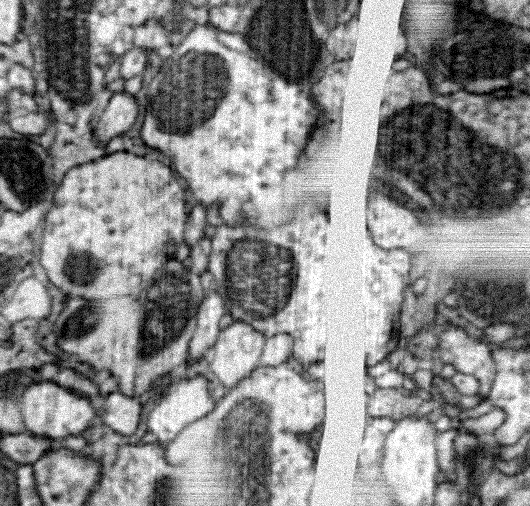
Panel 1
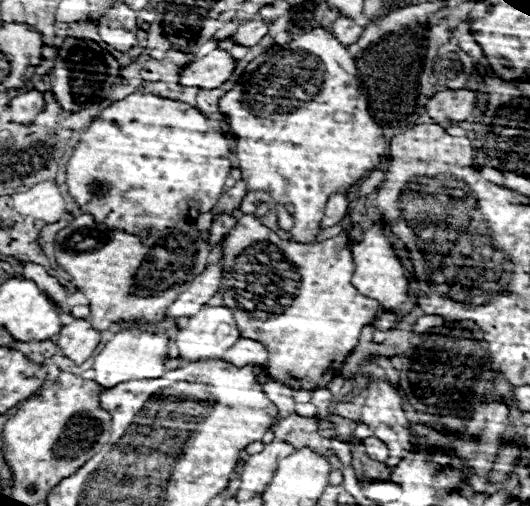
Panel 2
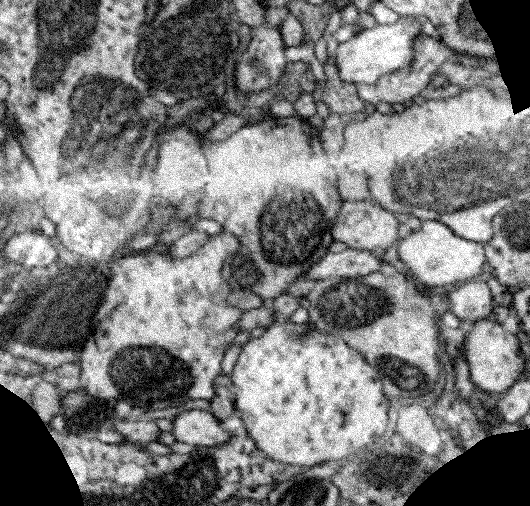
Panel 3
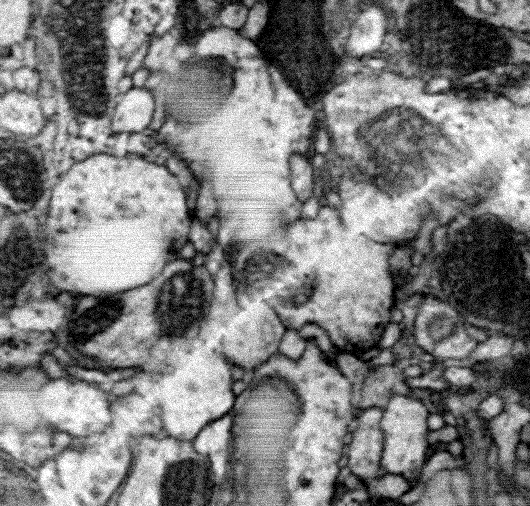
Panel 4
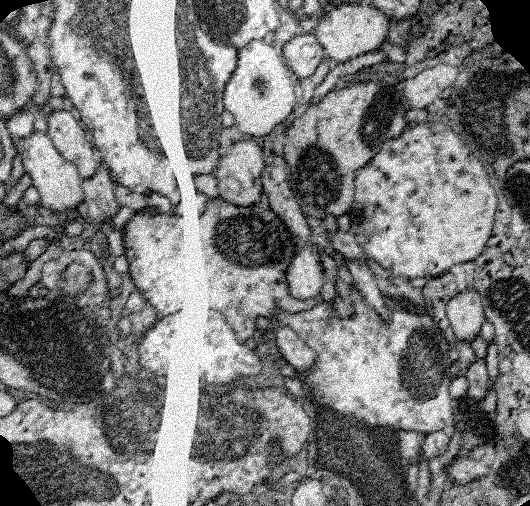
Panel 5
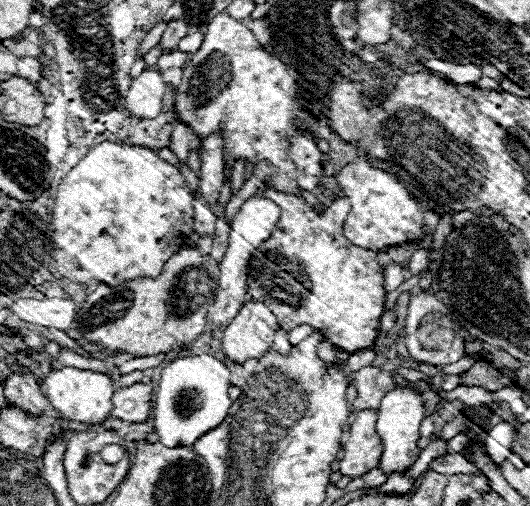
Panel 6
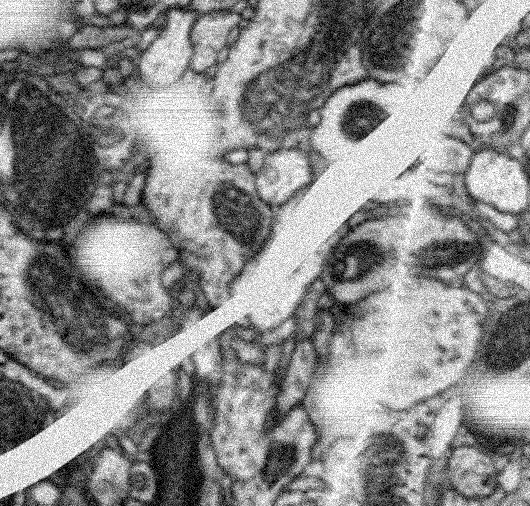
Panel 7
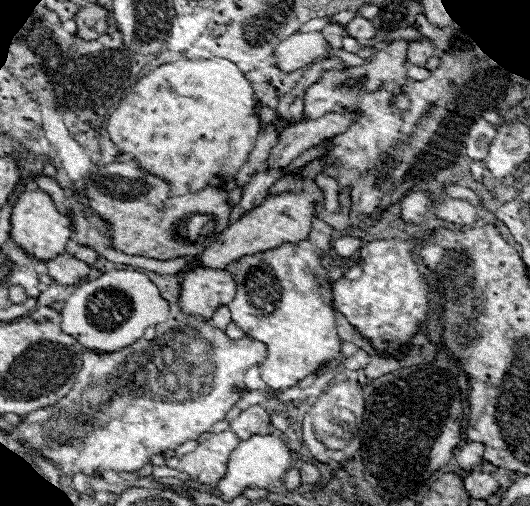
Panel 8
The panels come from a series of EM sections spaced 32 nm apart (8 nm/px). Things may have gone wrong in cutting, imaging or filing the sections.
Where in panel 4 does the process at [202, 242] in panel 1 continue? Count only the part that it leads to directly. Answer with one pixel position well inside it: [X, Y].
[203, 240]

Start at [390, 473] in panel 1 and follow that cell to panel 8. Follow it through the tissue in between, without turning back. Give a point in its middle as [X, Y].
[258, 461]

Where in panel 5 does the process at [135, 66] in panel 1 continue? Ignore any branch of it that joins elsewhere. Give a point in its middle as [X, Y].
[475, 376]

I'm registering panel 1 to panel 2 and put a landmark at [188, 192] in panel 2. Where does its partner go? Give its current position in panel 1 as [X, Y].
[157, 230]

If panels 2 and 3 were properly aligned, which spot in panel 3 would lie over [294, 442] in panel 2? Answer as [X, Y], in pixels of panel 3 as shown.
[352, 89]

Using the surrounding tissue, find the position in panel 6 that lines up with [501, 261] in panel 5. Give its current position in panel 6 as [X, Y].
[86, 127]

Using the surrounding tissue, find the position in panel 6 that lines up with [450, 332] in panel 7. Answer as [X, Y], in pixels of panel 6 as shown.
[84, 232]

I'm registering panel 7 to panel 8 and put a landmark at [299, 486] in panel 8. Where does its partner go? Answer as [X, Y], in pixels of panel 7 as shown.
[117, 59]

